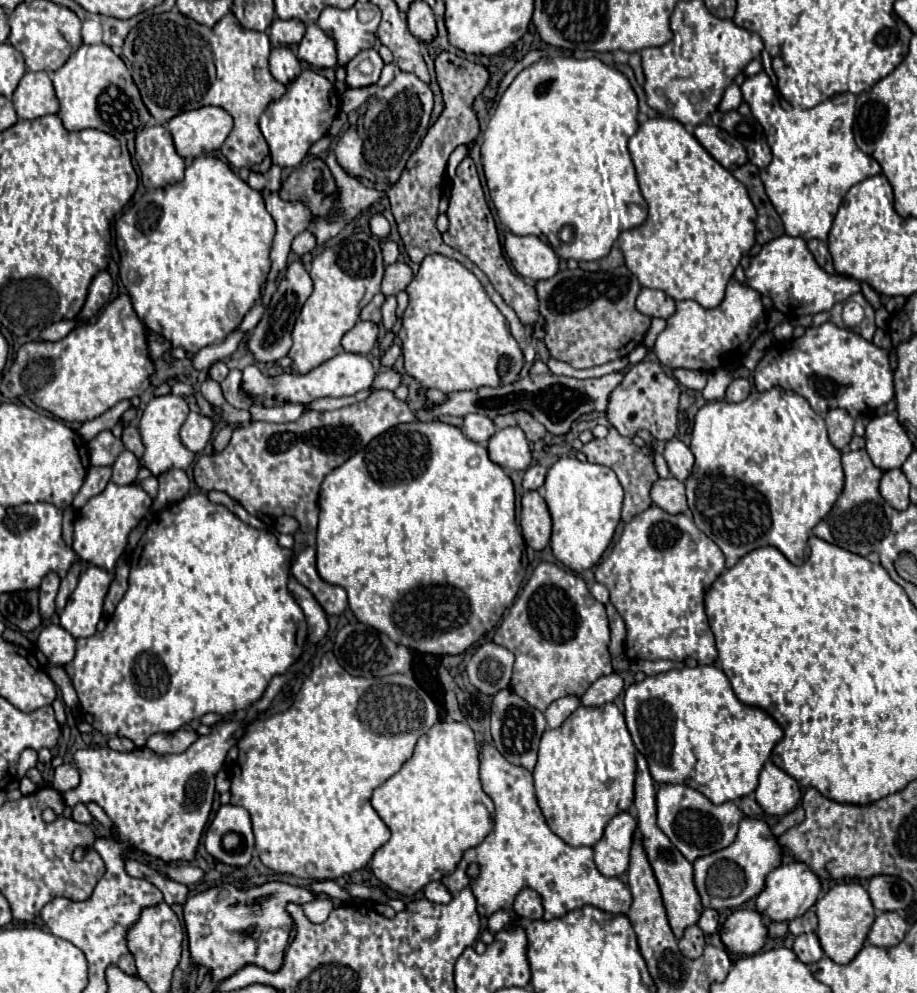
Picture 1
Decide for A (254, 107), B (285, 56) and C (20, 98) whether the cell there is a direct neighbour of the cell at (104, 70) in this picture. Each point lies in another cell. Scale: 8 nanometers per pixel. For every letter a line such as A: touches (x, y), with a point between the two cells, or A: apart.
A: touches (136, 86)
B: apart
C: touches (54, 92)

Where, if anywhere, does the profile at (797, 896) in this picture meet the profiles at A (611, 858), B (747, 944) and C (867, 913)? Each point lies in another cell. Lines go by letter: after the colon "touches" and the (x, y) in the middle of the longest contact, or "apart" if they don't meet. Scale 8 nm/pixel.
A: apart
B: touches (760, 915)
C: touches (816, 899)

